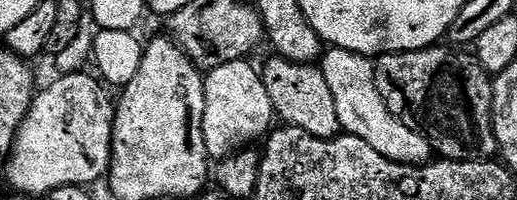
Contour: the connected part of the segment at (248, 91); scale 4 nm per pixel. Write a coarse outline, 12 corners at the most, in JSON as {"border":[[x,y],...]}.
{"border":[[247,60],[206,75],[208,159],[262,139],[277,115]]}

